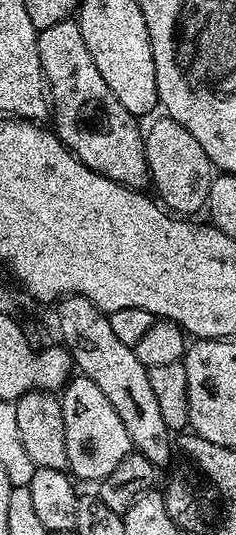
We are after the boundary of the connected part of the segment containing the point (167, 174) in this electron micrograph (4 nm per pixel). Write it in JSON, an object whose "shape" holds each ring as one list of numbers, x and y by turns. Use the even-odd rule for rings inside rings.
{"shape":[[158,116,149,122,150,129,148,125,144,133,150,185,155,189,153,192,160,198,161,204,175,215,201,214,206,208,208,191,216,176,215,167,208,155,204,155,204,147,200,147,200,143,196,143,196,138,188,132,188,127,180,127,180,123,171,117]]}

